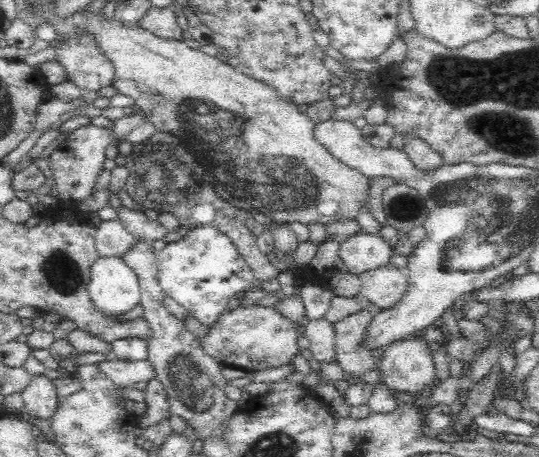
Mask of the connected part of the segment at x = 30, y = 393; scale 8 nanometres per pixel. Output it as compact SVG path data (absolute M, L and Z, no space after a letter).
M44 374L31 376L28 386L21 392L23 406L34 418L49 418L56 412L58 397L53 380L48 379Z

